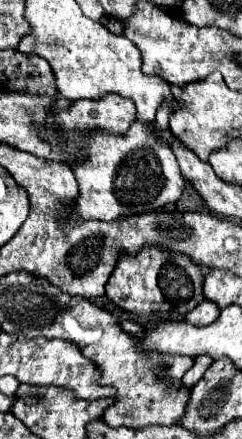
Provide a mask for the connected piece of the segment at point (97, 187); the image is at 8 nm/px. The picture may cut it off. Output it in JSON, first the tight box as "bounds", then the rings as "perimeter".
{"bounds":[57,99,185,225],"perimeter":[[[177,99],[165,101],[165,105],[157,109],[155,121],[135,121],[133,127],[129,127],[129,133],[123,137],[93,131],[93,135],[87,137],[85,147],[81,147],[81,155],[77,155],[73,161],[67,161],[77,179],[79,195],[71,205],[65,205],[65,209],[57,211],[57,219],[63,225],[69,221],[69,217],[83,221],[115,221],[175,203],[183,193],[185,179],[181,177],[173,151],[169,145],[165,145],[165,141],[161,141],[161,137],[157,137],[157,129],[169,127],[169,115],[173,111],[177,111]]]}

